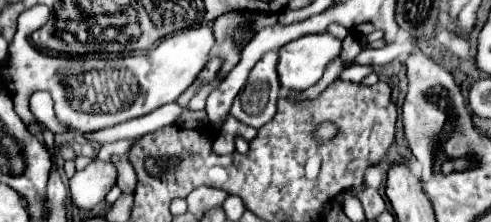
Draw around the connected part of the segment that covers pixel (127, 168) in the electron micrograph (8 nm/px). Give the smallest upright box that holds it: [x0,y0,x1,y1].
[113,155,137,193]

